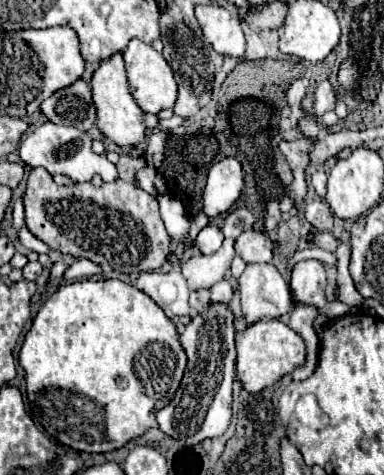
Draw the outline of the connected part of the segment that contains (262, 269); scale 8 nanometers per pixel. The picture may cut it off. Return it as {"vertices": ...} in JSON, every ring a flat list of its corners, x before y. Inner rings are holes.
{"vertices":[[248,264,238,280,246,324,260,318,280,318,288,312,288,282,274,264]]}

